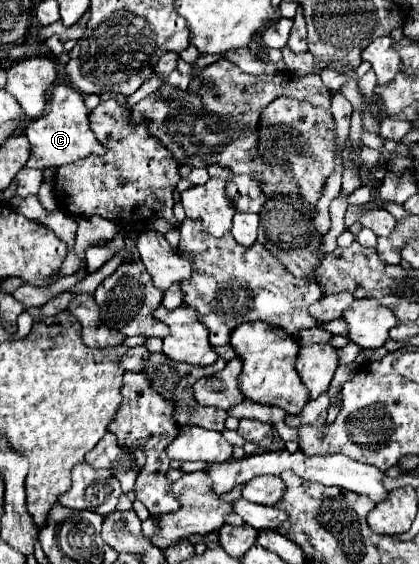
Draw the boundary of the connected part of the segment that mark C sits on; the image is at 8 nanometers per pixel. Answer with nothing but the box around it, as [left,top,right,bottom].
[24,85,104,169]

